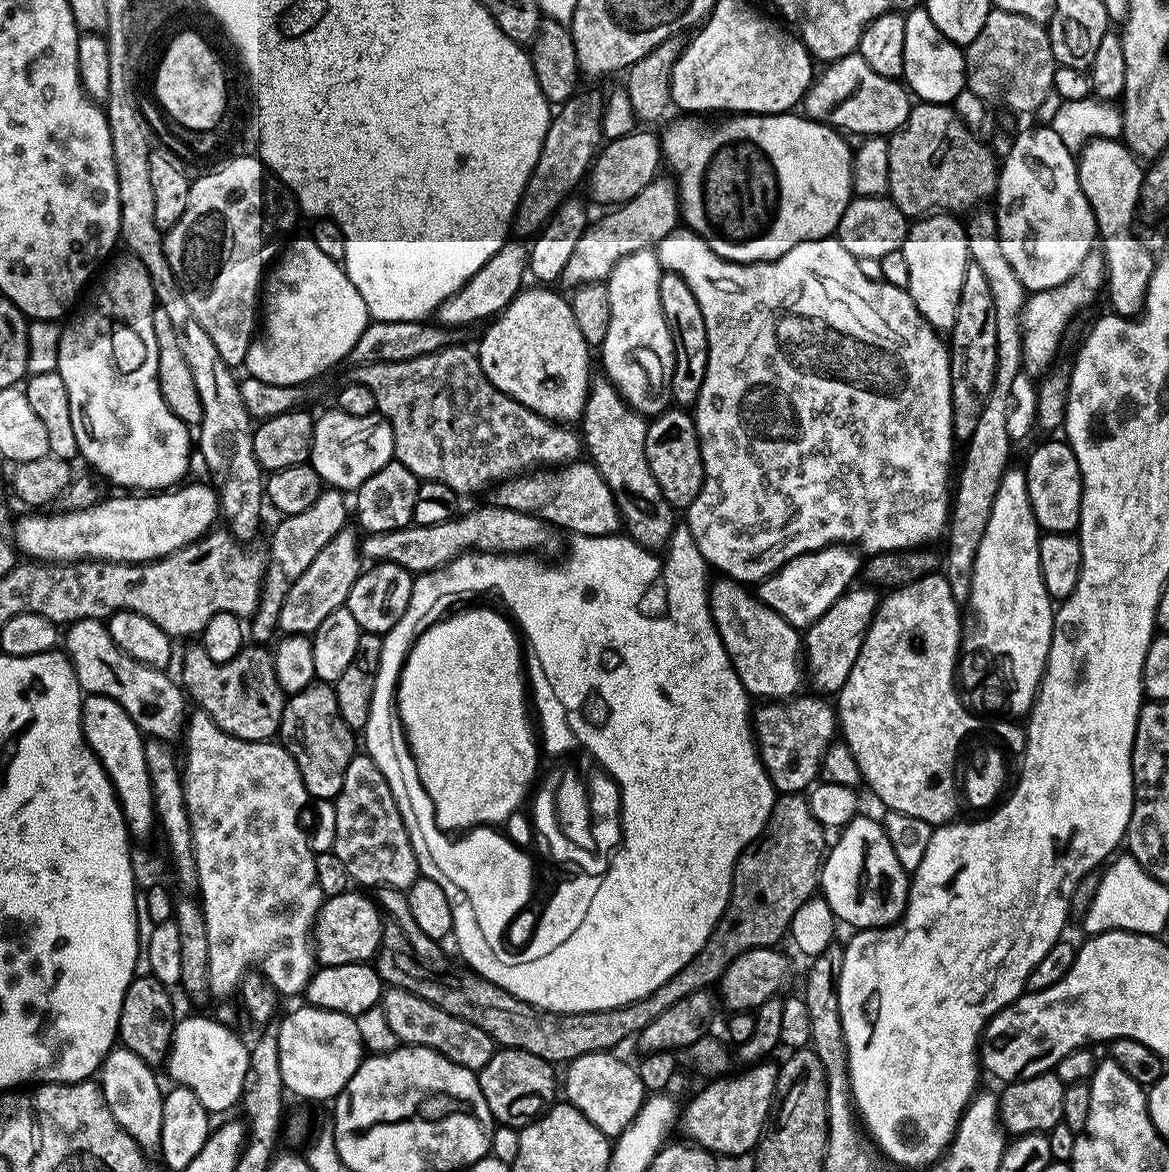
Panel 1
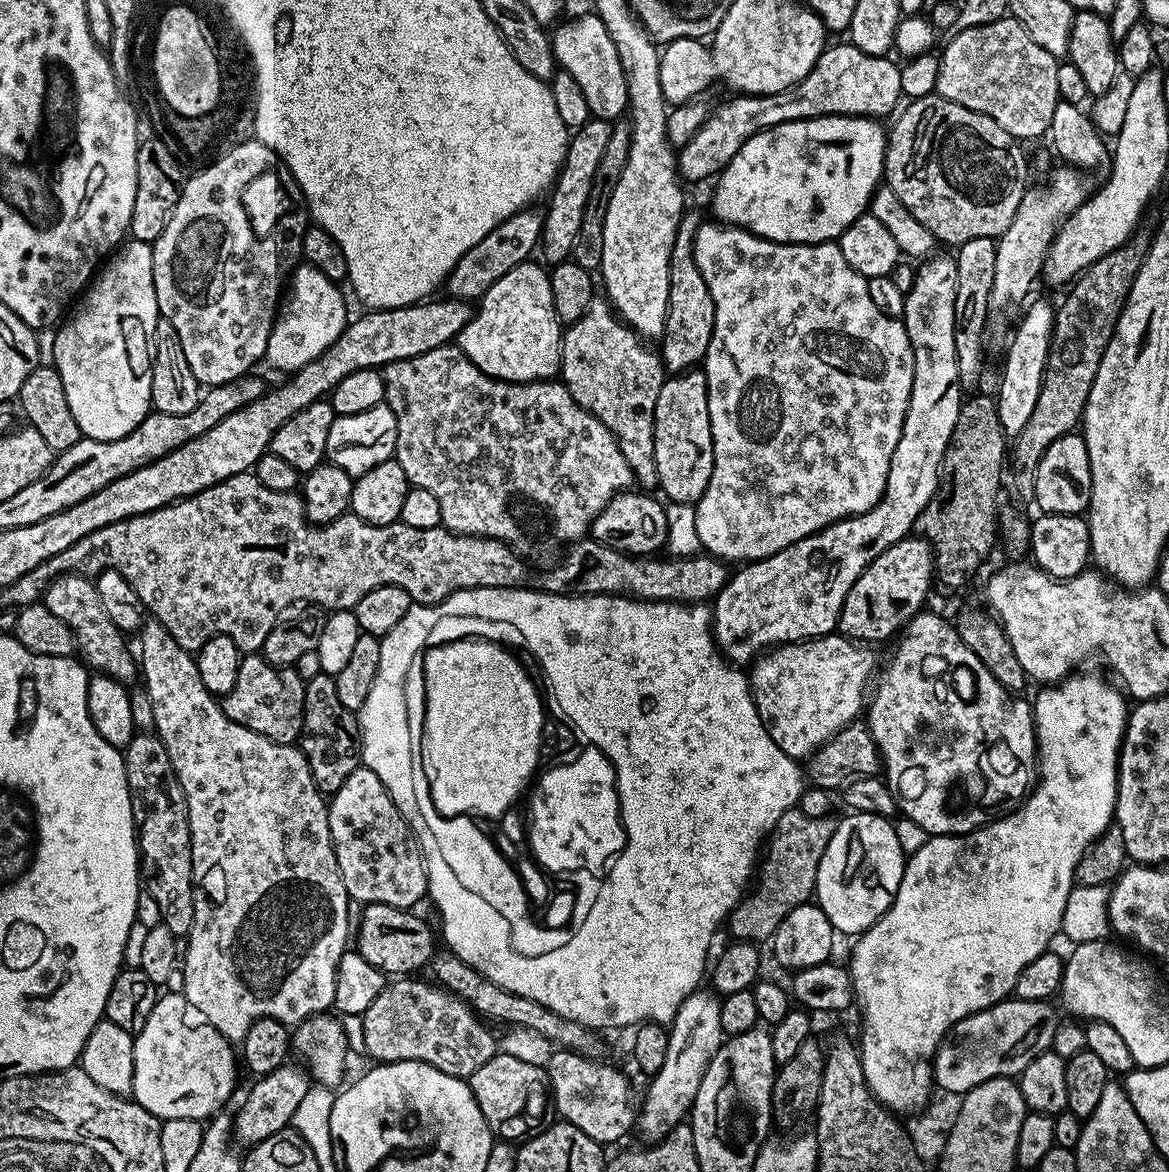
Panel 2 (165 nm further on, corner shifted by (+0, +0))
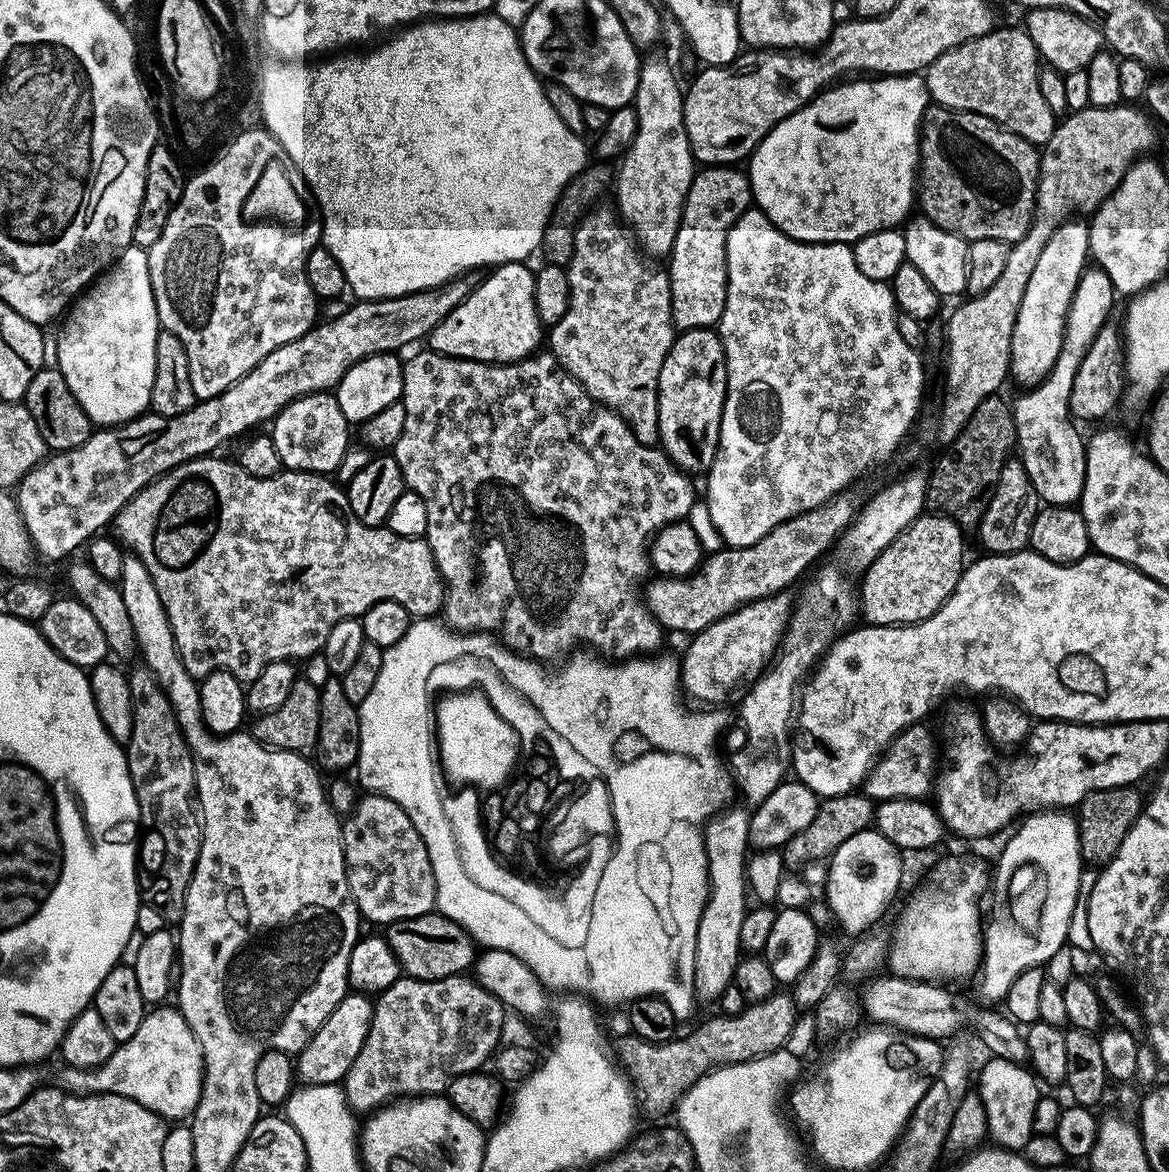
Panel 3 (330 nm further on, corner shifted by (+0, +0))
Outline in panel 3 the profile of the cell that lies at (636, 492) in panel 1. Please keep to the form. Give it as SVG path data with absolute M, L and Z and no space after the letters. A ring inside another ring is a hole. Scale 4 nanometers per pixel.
M593 206L579 217L578 223L574 229L574 246L572 247L572 256L566 265L568 273L568 289L570 298L568 299L568 309L566 314L557 324L551 325L549 334L546 336L546 344L553 356L556 357L560 367L565 368L589 394L593 401L599 402L613 408L626 423L632 427L632 433L638 438L638 442L643 444L655 445L660 439L660 427L658 426L658 374L662 370L662 362L670 350L674 339L674 325L672 322L672 299L670 298L670 282L668 273L663 267L660 268L655 259L649 258L642 251L635 235L626 227L623 220L620 219L615 207L600 208Z

